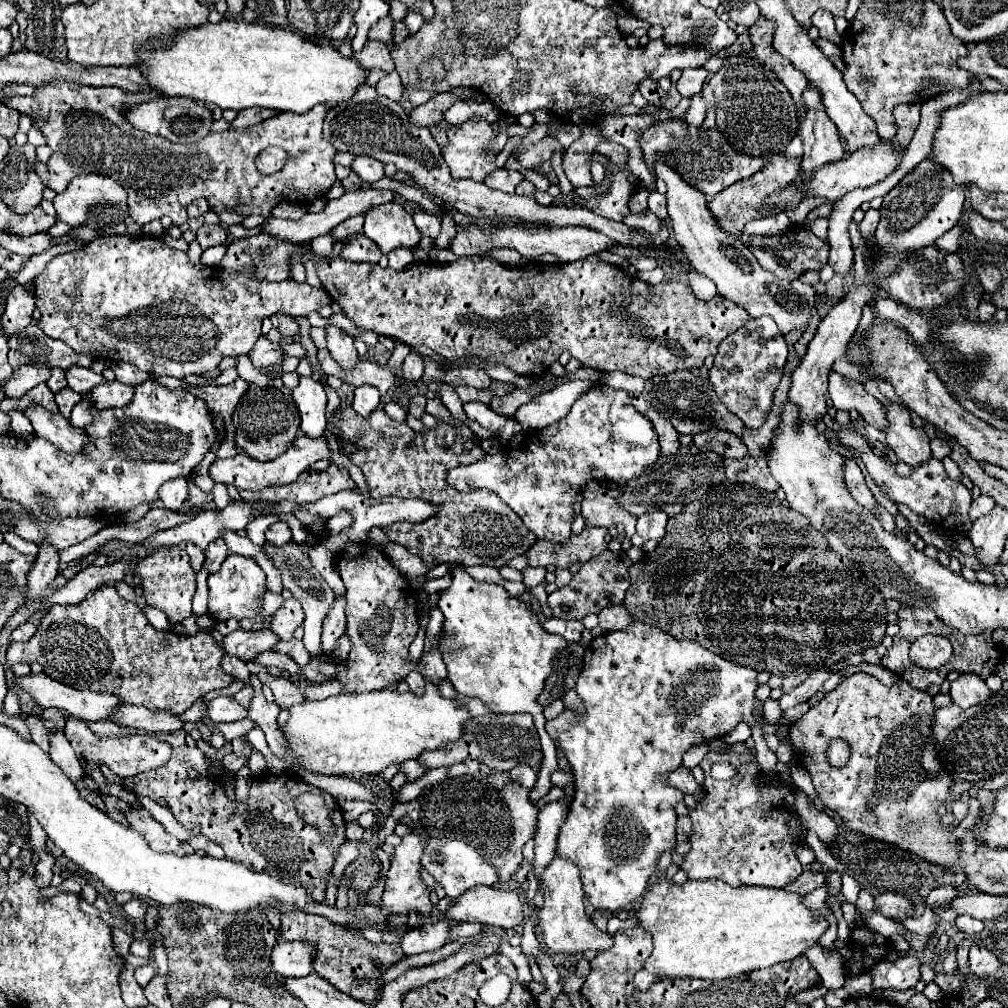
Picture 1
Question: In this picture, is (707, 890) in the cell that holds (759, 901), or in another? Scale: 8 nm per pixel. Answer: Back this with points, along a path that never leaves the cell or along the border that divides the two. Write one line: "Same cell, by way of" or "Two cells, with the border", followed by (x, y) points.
Same cell, by way of (733, 898)

